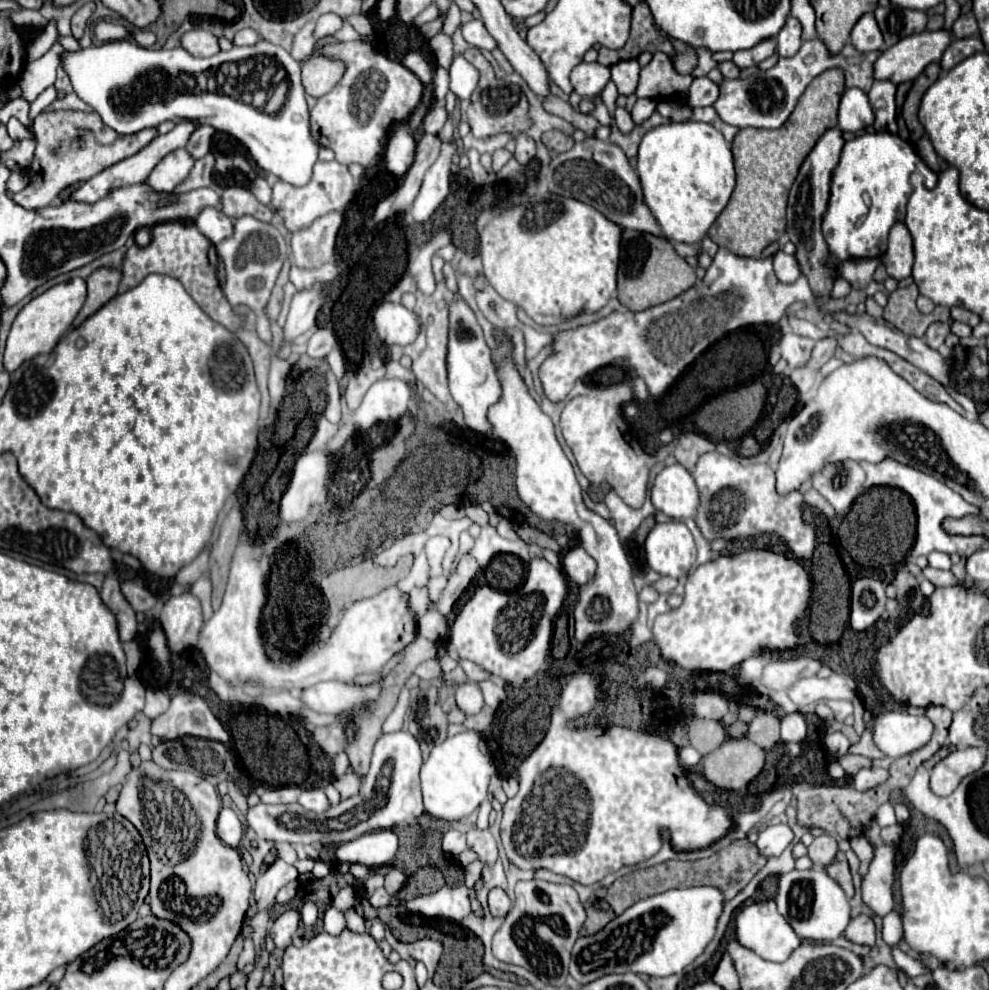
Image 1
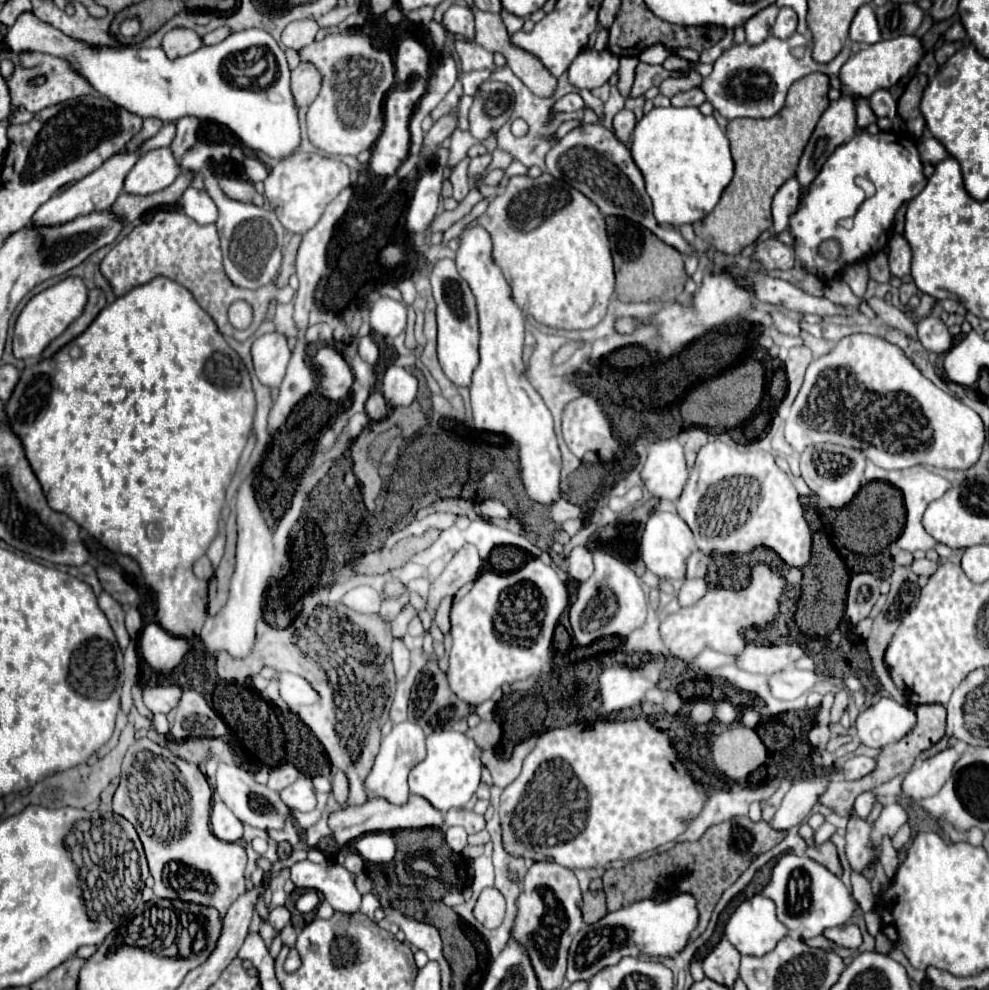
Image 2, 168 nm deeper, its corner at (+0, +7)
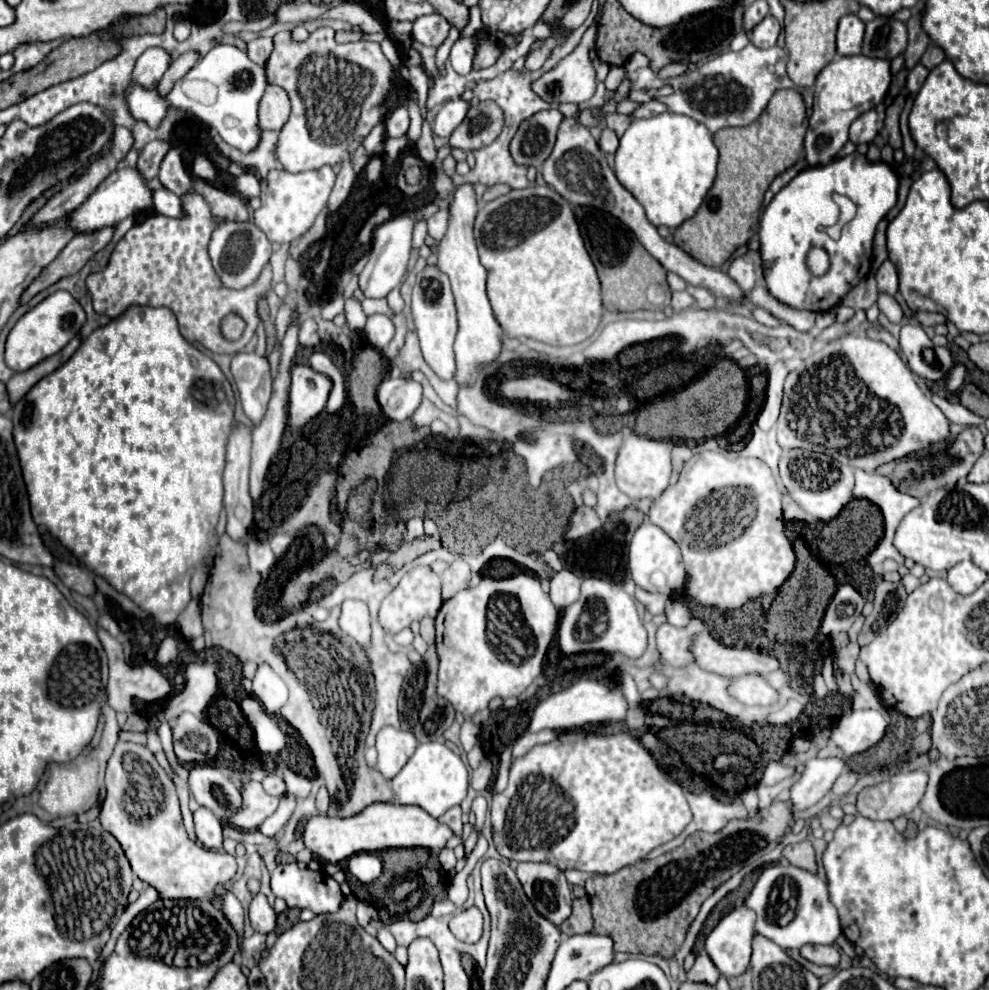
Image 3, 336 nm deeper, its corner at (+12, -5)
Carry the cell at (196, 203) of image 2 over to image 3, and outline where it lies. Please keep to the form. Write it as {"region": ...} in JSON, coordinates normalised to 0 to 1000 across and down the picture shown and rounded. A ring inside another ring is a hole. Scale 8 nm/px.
{"region":[[[156,191],[154,205],[156,205],[156,211],[164,217],[170,217],[170,219],[186,217],[184,209],[182,209],[182,199],[174,197],[174,193],[170,193],[170,191]]]}

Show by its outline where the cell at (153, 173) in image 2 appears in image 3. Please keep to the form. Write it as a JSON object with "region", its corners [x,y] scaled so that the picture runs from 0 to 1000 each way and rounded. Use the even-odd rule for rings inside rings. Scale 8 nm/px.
{"region":[[[129,169],[111,175],[99,189],[97,195],[91,195],[89,201],[77,209],[71,217],[69,217],[69,229],[75,235],[93,235],[105,229],[113,229],[119,227],[121,223],[125,223],[129,217],[133,217],[140,211],[148,211],[154,207],[154,193],[148,189],[146,181],[142,181],[142,175],[133,169],[133,173],[129,173]]]}

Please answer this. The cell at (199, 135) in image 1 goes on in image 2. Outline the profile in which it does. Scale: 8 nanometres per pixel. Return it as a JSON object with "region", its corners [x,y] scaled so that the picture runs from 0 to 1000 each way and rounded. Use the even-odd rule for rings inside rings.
{"region":[[[186,118],[178,126],[180,126],[180,132],[178,132],[178,140],[174,142],[172,151],[174,151],[174,155],[180,161],[180,159],[184,159],[188,153],[192,153],[200,144],[202,122],[198,118]]]}

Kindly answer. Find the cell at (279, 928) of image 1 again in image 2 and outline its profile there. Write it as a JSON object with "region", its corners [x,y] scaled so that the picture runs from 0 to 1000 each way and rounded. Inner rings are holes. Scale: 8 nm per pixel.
{"region":[[[279,916],[279,918],[273,920],[273,928],[271,930],[279,940],[285,940],[293,932],[293,920],[289,916]]]}

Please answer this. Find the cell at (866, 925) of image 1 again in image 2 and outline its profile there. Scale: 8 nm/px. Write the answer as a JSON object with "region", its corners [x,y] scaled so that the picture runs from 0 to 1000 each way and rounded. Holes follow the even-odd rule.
{"region":[[[853,932],[849,936],[833,940],[833,944],[839,951],[843,951],[847,955],[853,955],[853,957],[859,957],[859,959],[868,959],[872,955],[872,942],[870,942],[866,932]]]}

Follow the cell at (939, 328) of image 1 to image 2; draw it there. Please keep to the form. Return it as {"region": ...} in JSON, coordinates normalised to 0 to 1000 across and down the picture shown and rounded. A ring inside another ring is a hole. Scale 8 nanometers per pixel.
{"region":[[[936,320],[928,326],[928,340],[930,346],[944,357],[957,357],[963,351],[963,340],[959,336],[959,330],[950,320]]]}

